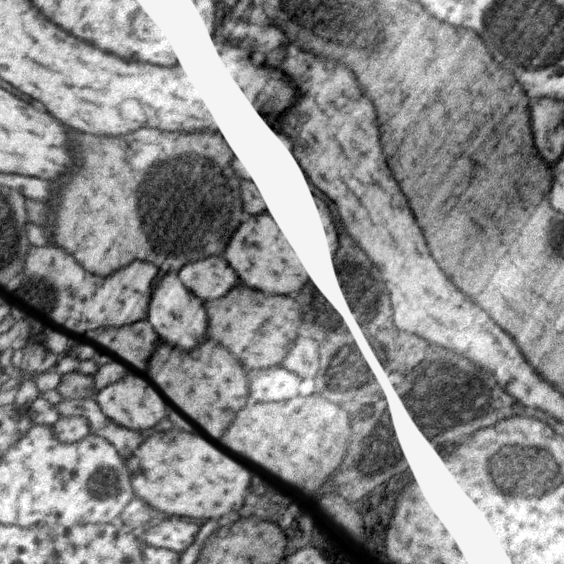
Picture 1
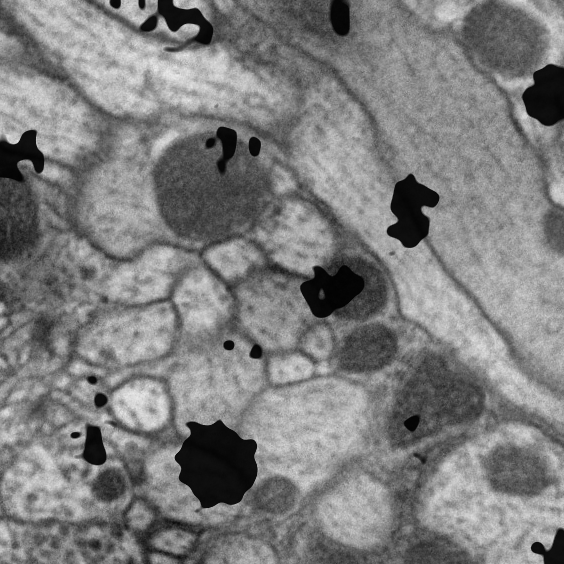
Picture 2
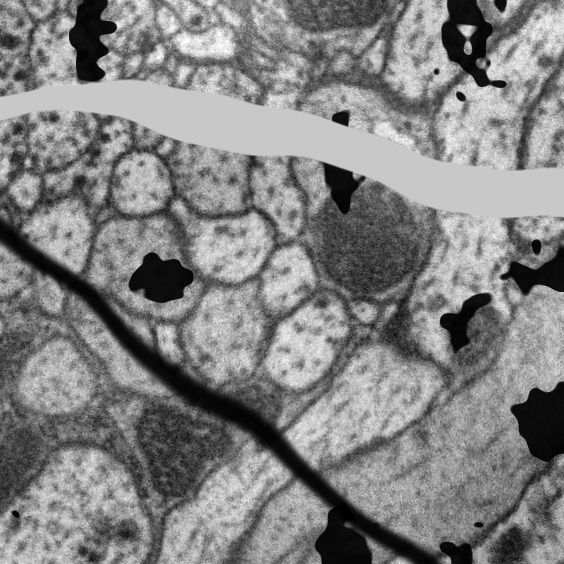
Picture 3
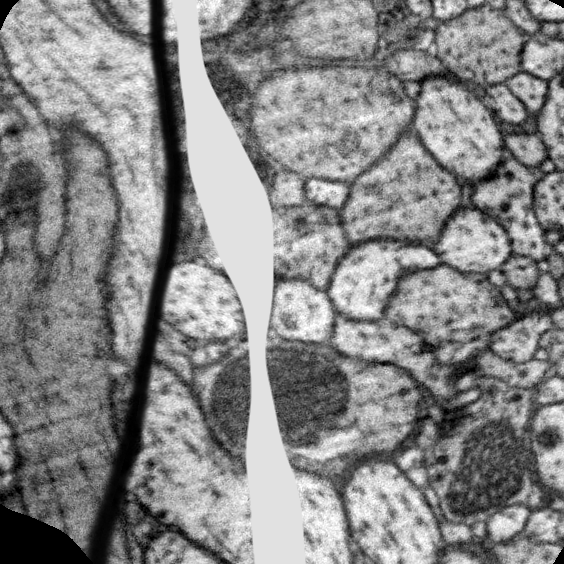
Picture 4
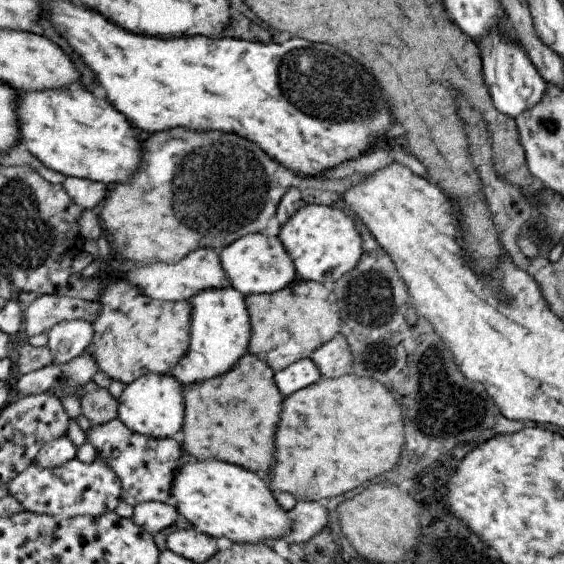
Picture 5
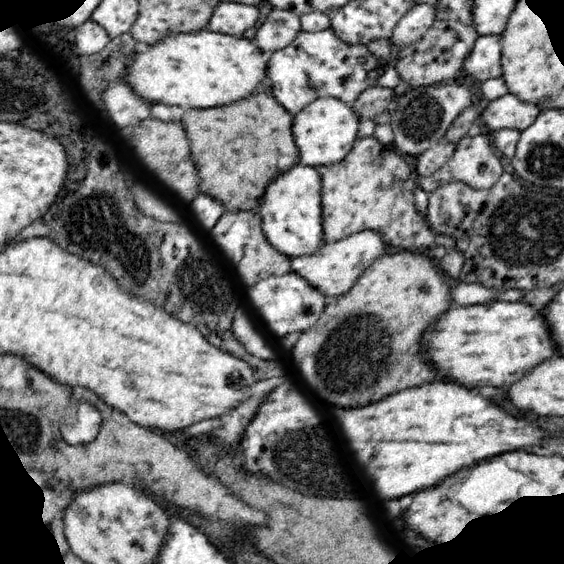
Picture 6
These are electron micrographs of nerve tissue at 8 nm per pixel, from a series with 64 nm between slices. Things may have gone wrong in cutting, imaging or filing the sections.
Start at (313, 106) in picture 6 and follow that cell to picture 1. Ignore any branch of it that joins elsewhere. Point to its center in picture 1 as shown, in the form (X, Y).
(135, 401)

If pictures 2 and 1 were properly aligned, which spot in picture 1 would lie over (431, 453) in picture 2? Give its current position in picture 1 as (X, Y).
(408, 479)

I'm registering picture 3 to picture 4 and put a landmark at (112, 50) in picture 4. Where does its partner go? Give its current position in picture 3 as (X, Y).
(174, 554)

